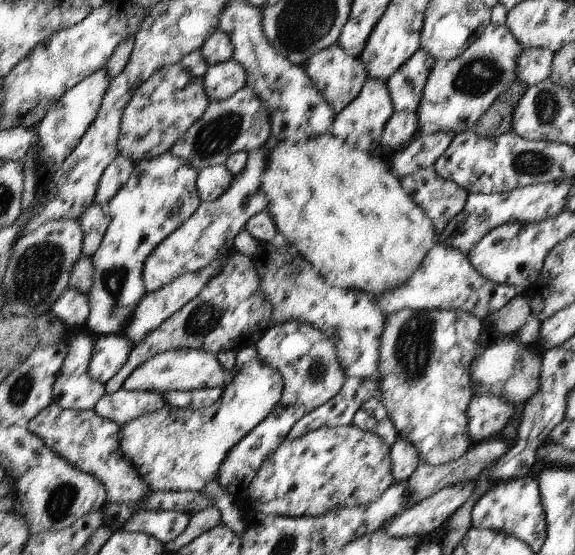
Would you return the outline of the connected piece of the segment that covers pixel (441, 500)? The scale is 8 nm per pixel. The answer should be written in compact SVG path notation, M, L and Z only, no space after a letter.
M474 479L444 487L430 498L422 500L420 504L403 510L394 517L385 530L388 536L394 538L400 536L429 538L434 530L445 525L452 514L469 500L475 489Z

